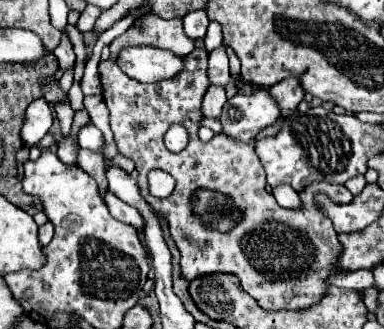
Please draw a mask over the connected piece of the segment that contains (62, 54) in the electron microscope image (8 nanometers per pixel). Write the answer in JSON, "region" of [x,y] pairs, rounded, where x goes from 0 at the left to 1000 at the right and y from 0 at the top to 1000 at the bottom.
{"region":[[[164,100],[164,112],[159,112],[159,131],[154,131],[154,143],[138,155],[138,167],[148,173],[148,185],[154,185],[154,210],[159,216],[180,216],[180,210],[190,210],[195,204],[195,161],[190,161],[190,137],[180,131],[180,112]]]}

